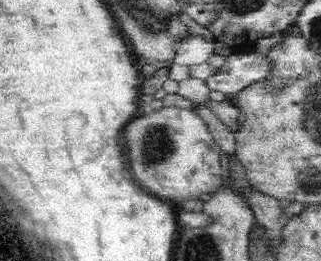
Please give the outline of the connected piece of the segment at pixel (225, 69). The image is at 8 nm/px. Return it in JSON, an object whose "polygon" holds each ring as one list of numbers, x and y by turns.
{"polygon":[[235,51,213,75,205,80,210,91,222,91,224,94,240,92,241,89,263,79,269,68,268,59,264,59,261,55]]}

